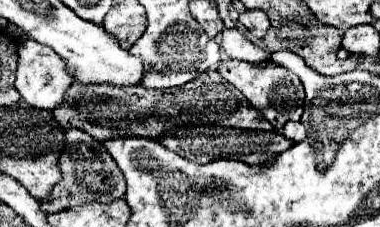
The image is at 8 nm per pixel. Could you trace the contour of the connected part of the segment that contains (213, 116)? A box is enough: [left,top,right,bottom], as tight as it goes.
[53,71,273,141]

